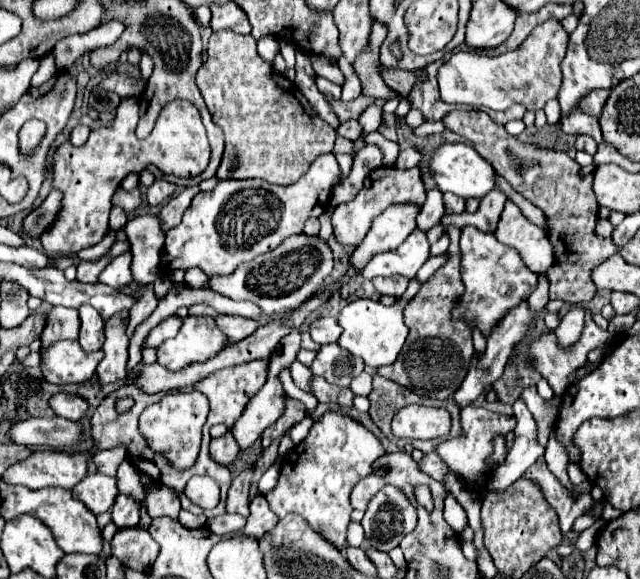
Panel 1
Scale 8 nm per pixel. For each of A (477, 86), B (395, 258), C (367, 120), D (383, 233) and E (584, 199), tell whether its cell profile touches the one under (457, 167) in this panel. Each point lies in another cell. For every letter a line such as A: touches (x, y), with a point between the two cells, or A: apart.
A: apart
B: apart
C: apart
D: apart
E: touches (481, 156)

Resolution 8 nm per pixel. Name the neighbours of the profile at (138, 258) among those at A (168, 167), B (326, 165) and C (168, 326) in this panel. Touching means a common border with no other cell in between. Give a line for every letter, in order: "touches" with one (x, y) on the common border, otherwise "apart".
A: apart
B: touches (160, 254)
C: apart

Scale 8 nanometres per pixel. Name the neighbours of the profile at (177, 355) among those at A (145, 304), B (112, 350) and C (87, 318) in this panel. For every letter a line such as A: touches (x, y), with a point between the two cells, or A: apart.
A: apart
B: apart
C: apart

